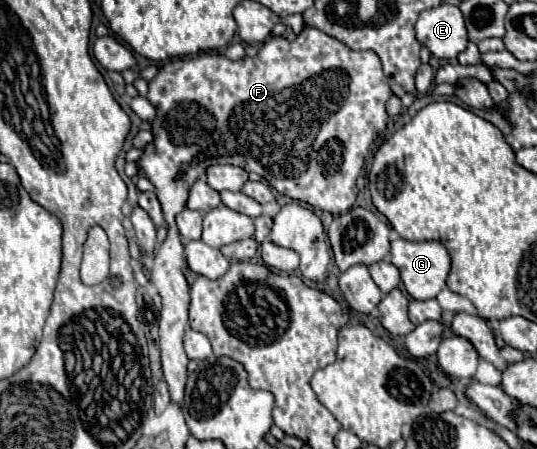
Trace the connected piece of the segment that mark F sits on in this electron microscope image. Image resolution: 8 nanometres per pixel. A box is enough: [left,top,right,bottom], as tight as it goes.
[136,26,392,404]

